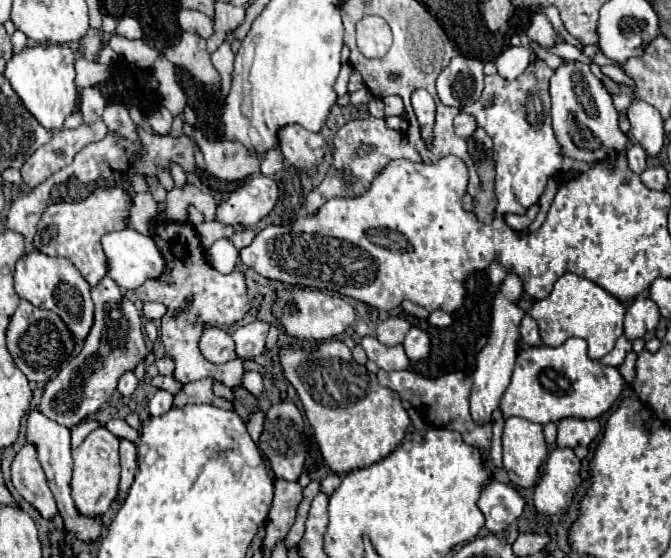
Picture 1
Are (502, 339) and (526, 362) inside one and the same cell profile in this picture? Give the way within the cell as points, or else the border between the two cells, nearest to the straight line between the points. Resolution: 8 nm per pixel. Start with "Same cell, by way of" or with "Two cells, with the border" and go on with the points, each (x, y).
Two cells, with the border (500, 408), (500, 400), (510, 385), (516, 363), (516, 354), (518, 354), (520, 347)

